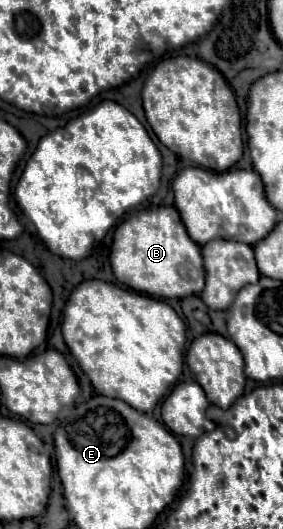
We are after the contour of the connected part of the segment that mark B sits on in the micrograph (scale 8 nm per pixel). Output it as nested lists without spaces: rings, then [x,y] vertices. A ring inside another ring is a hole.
[[[161,206],[157,210],[141,210],[133,212],[129,218],[125,218],[113,232],[113,244],[111,244],[111,268],[115,278],[143,294],[151,294],[157,298],[185,298],[193,294],[201,294],[203,290],[203,258],[199,254],[201,246],[193,242],[181,222],[181,216],[175,206]]]

